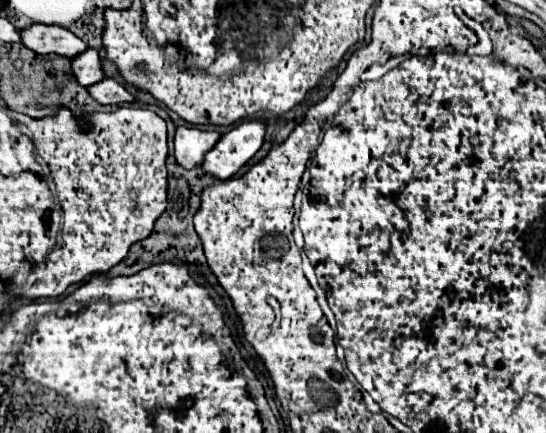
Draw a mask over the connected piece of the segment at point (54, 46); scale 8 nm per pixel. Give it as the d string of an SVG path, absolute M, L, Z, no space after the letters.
M31 25L23 29L23 45L39 55L57 53L67 59L87 49L85 41L81 41L71 31L63 27L55 27L55 25Z

